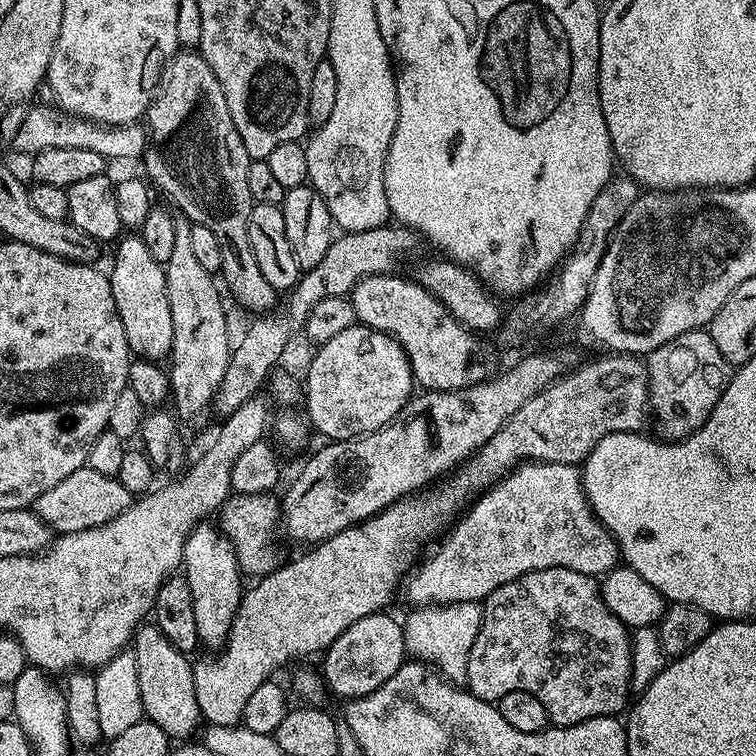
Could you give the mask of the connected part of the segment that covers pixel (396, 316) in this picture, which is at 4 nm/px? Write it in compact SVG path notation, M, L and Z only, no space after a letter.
M370 274L353 286L350 299L357 321L392 336L400 343L412 367L412 379L421 389L445 392L489 379L488 356L483 346L476 344L477 337L458 323L454 314L450 314L430 290L416 283L415 279L408 277L407 280L398 275Z

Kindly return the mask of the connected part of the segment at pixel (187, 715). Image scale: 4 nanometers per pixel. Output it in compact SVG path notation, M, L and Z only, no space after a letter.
M145 622L137 628L136 635L132 637L130 650L134 654L134 662L138 662L138 691L142 693L144 716L153 720L158 726L162 726L164 733L173 741L187 741L191 737L188 735L196 727L199 729L202 724L198 698L194 694L193 661L185 653L177 650L170 642L170 638L166 638L166 634L162 634L162 630L158 630L152 622Z

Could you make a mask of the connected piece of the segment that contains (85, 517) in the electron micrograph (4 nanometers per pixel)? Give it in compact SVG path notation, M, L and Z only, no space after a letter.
M87 466L74 470L74 474L62 478L58 486L50 486L46 494L36 500L34 511L40 515L42 522L52 529L53 533L77 532L90 530L118 518L134 503L134 494L122 486L122 482L114 476L98 474L98 470Z

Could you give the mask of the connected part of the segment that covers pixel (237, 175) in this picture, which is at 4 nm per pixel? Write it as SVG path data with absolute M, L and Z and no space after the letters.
M180 50L169 60L164 70L163 81L148 107L146 127L148 147L144 151L142 164L148 171L147 179L154 184L156 180L155 187L160 187L192 224L208 227L218 238L218 246L222 246L219 275L224 276L237 302L242 307L249 308L252 314L271 313L277 307L278 293L274 286L270 286L270 282L266 282L266 278L262 278L262 269L258 267L258 262L254 259L254 250L250 246L248 223L254 201L250 194L250 186L246 182L246 170L250 163L246 146L242 146L242 138L234 126L234 118L230 118L230 106L226 106L222 82L214 78L210 62L206 62L199 51Z

